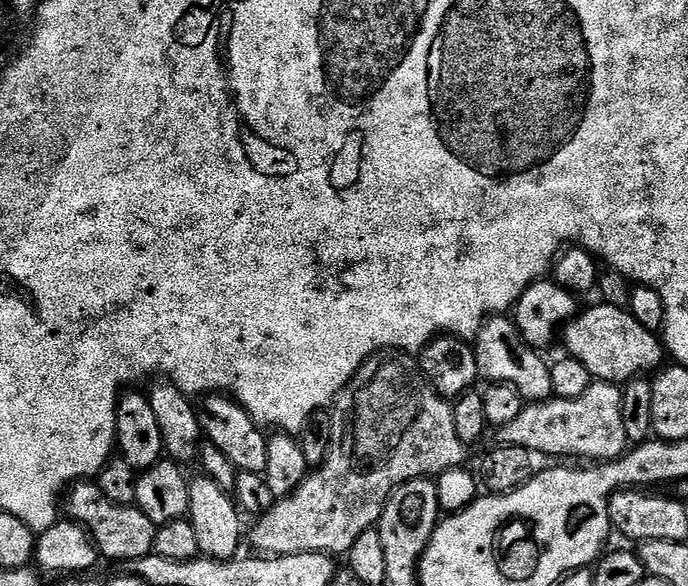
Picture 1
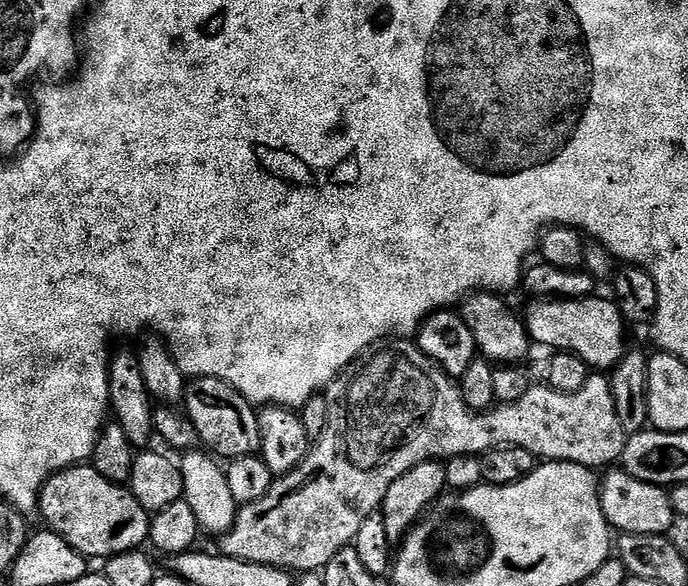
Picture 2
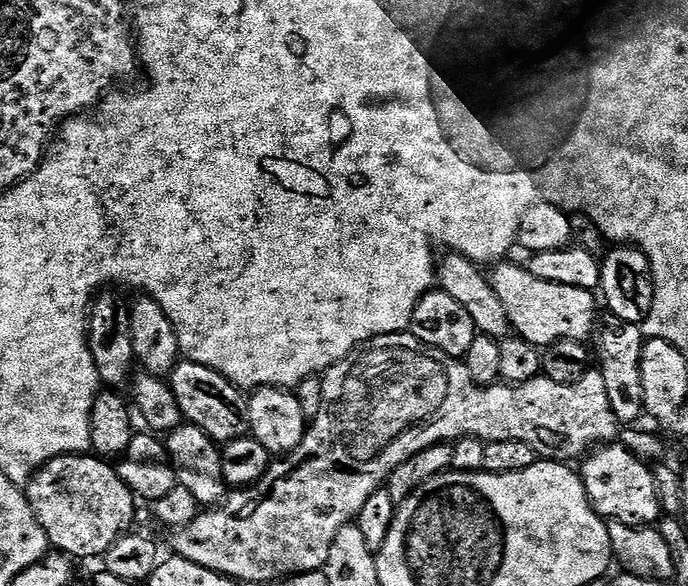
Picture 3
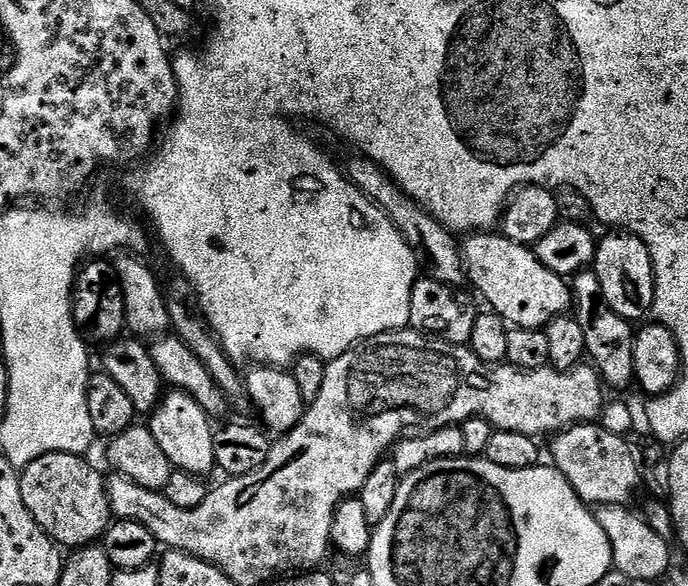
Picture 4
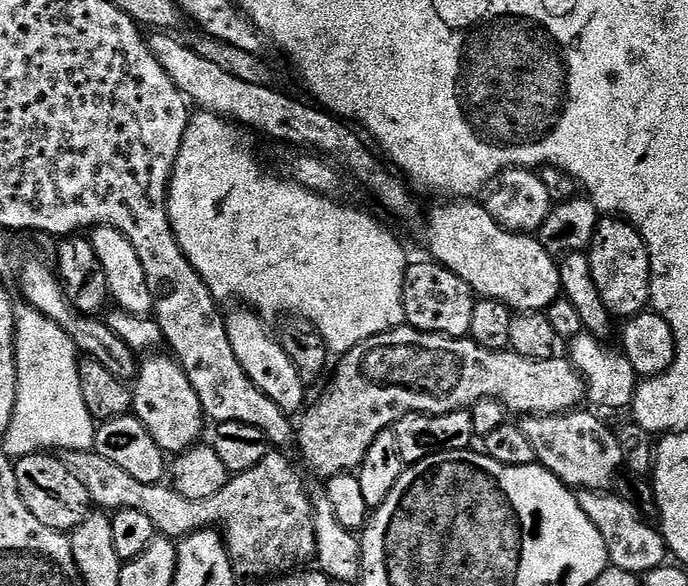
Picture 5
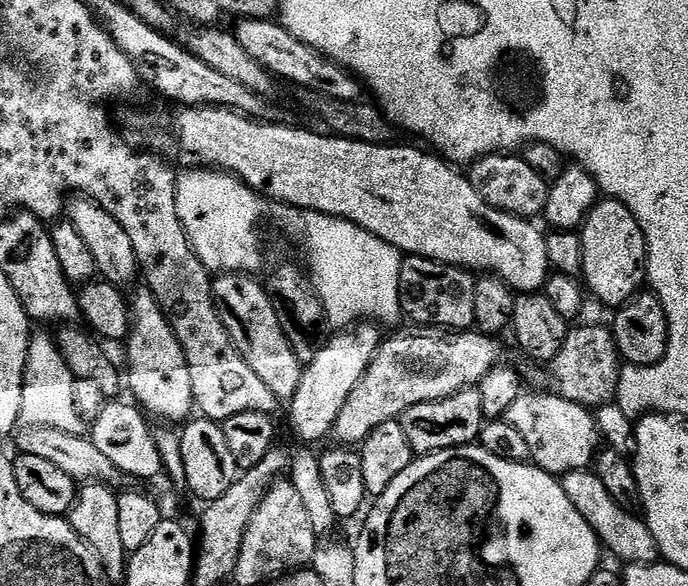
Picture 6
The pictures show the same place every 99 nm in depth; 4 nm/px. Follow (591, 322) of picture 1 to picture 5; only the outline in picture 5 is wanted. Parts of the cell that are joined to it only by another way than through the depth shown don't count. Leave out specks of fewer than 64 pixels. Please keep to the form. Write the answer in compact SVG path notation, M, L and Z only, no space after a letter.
M452 198L447 202L440 202L436 209L428 216L428 252L433 261L442 266L449 268L454 274L458 274L458 278L462 278L462 282L466 282L475 290L477 297L486 300L497 300L502 302L508 308L511 308L513 313L519 314L521 312L544 312L551 306L555 300L561 299L562 293L560 290L560 266L557 257L551 256L547 250L540 245L539 239L535 235L525 234L522 232L511 232L502 226L498 226L498 222L494 222L494 218L490 218L487 208L483 203L477 202L472 198Z

